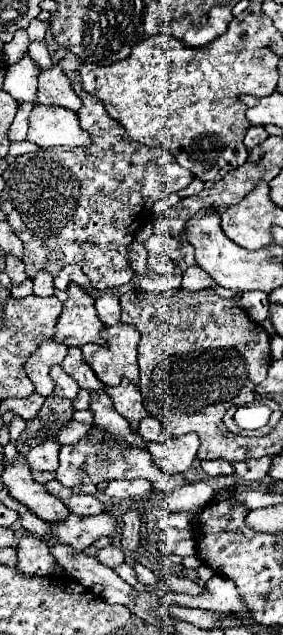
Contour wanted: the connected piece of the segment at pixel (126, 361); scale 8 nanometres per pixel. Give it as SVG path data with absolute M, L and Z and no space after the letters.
M114 324L102 330L102 338L106 340L104 346L98 344L84 344L82 356L102 380L104 386L116 386L122 378L128 378L132 384L138 384L138 342L140 332L128 324Z

